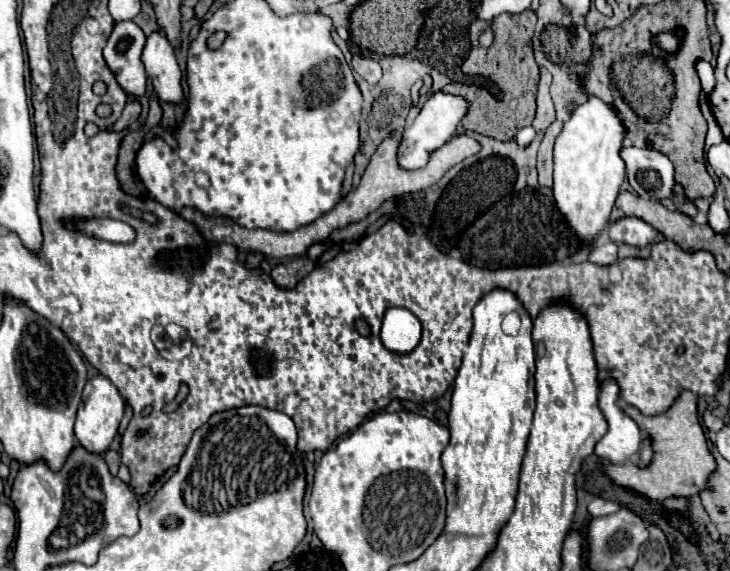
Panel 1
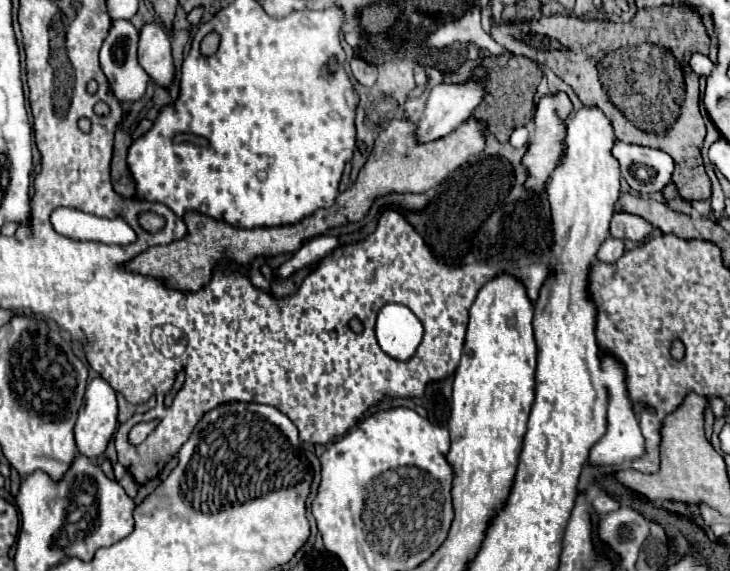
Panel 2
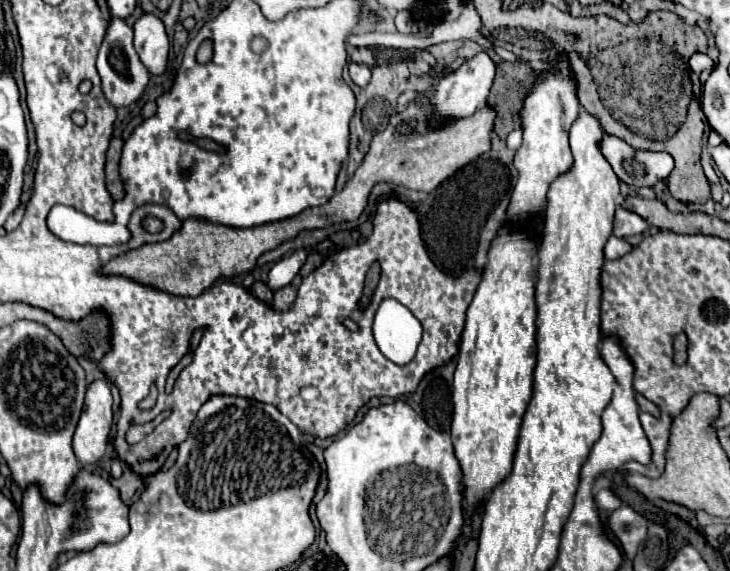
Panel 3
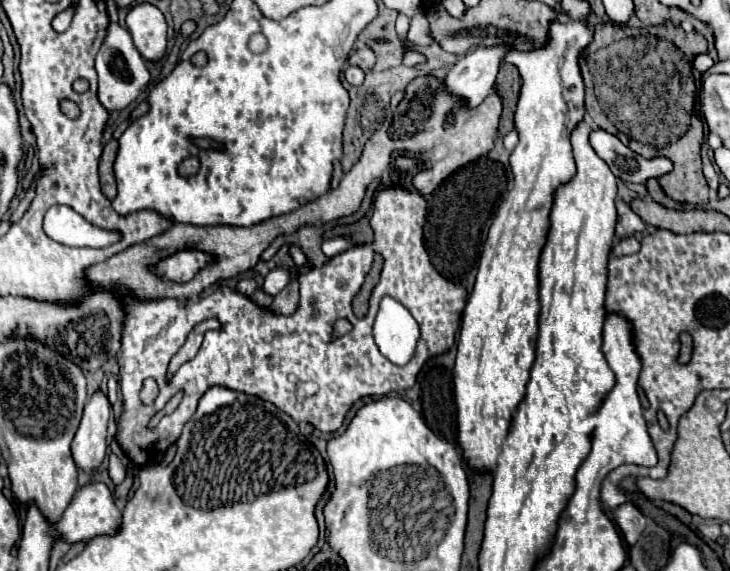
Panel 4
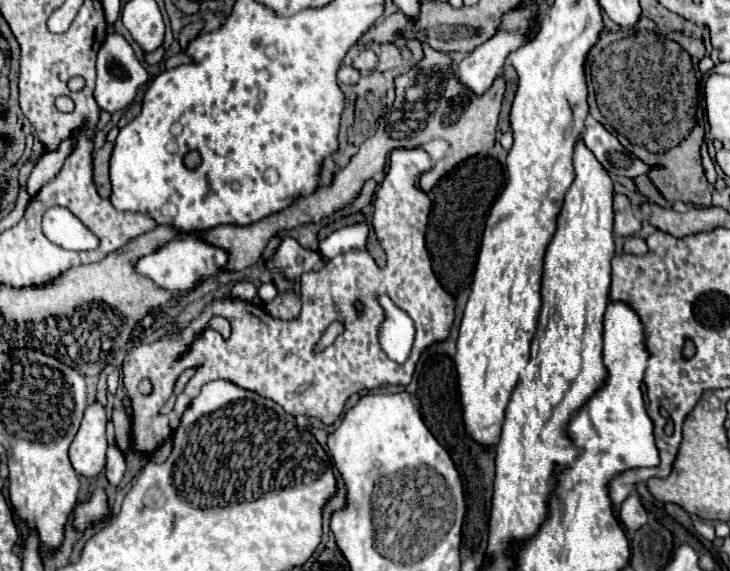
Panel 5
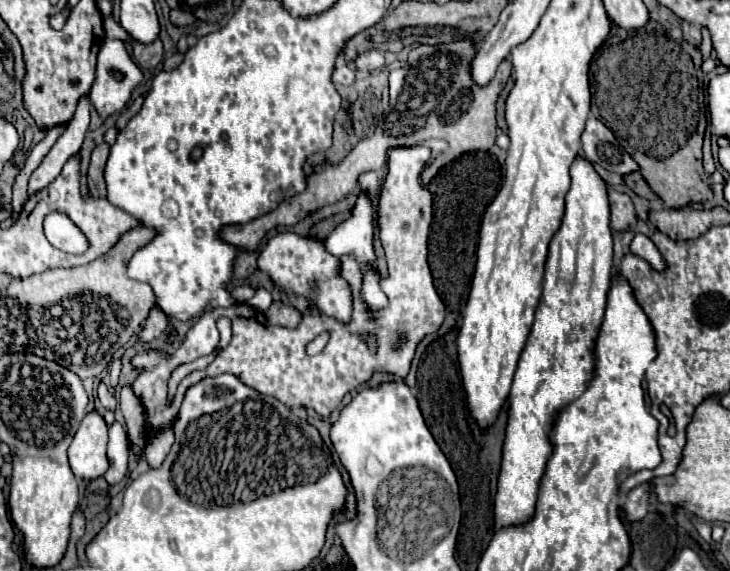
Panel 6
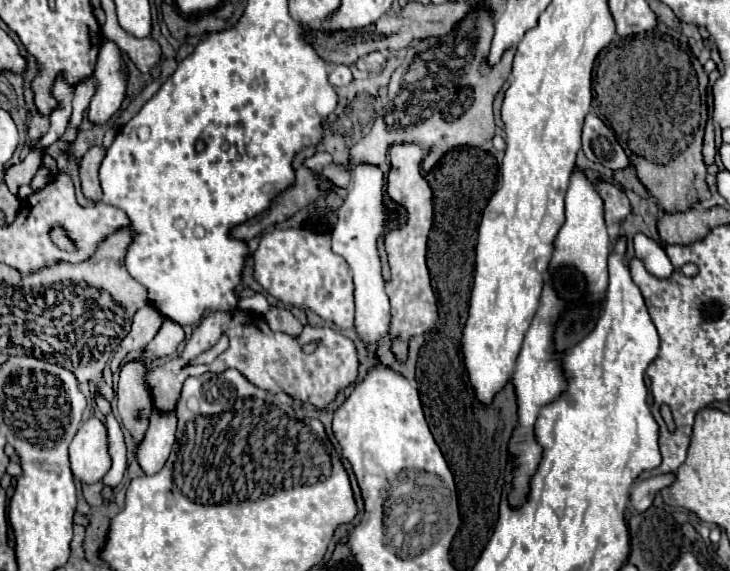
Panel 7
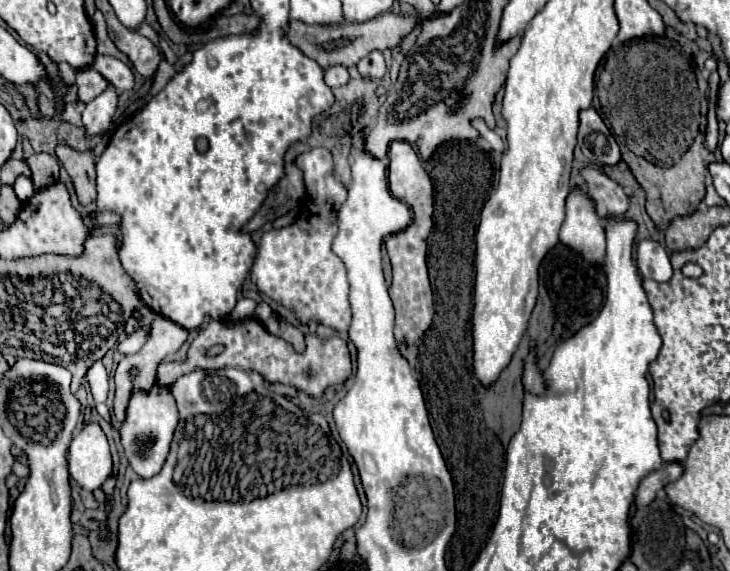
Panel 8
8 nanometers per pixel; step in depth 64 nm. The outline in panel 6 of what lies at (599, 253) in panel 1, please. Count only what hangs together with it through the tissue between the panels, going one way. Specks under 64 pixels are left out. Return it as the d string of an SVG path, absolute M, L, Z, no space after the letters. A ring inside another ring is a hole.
M636 234L634 240L632 240L632 244L630 244L630 250L632 250L634 256L644 258L654 270L658 270L658 272L664 272L666 270L666 262L664 262L660 250L656 248L656 244L648 236Z

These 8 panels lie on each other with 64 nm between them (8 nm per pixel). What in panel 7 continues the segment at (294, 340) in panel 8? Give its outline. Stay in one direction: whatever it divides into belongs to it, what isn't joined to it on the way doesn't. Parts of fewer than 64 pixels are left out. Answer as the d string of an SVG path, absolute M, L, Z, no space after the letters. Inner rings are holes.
M282 306L270 308L264 314L264 318L266 318L268 326L272 330L276 330L276 332L284 332L284 334L288 334L292 338L298 338L302 334L302 324L286 308L282 308Z

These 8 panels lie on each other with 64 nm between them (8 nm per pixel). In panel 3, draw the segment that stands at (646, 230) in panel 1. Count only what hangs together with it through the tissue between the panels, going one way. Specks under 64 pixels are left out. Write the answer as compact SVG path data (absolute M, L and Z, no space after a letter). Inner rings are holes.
M624 206L616 208L616 218L614 218L614 236L626 238L634 234L642 234L648 228L648 222L640 218L638 214L626 210Z

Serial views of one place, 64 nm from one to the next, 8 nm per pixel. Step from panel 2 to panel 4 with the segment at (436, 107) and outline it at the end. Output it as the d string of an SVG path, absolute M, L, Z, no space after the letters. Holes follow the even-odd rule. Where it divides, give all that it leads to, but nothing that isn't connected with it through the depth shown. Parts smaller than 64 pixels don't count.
M508 44L480 46L458 60L446 76L446 88L462 96L470 106L478 106L496 86L496 76L504 56L512 50Z

